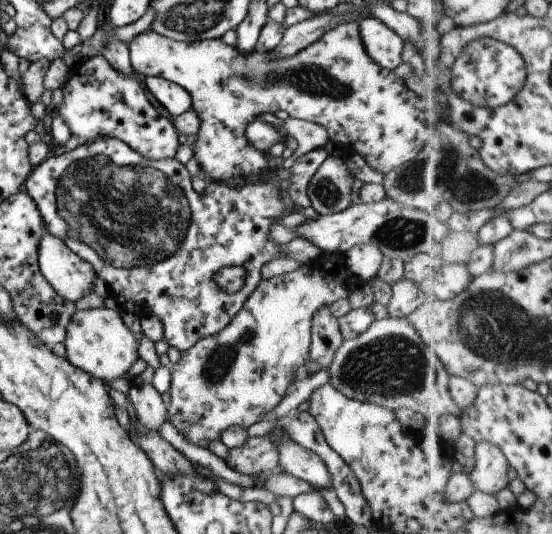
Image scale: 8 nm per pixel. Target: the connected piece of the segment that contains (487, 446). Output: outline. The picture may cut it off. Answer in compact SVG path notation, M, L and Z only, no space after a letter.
M481 442L476 446L475 485L481 492L499 495L511 481L511 463L495 443Z

